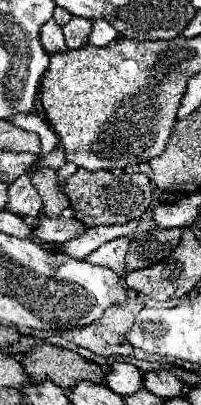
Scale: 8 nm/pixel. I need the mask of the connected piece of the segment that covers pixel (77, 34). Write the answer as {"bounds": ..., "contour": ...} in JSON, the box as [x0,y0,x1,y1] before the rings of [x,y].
{"bounds":[63,16,91,49],"contour":[[[73,16],[67,25],[63,25],[63,33],[65,33],[67,45],[71,49],[83,47],[87,43],[89,31],[91,31],[91,21],[85,17]]]}

